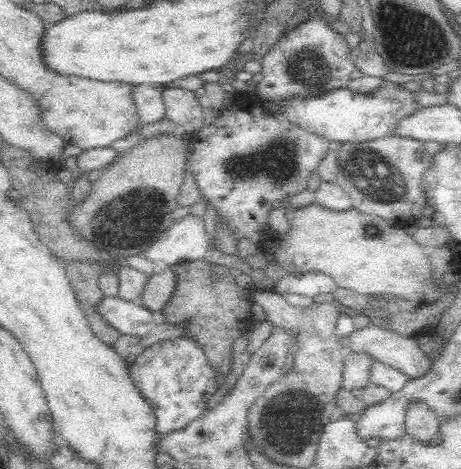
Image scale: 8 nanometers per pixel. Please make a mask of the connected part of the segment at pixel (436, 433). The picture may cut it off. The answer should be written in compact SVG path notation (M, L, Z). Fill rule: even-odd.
M414 405L406 417L407 435L420 444L430 447L443 445L443 428L434 411L424 405Z

